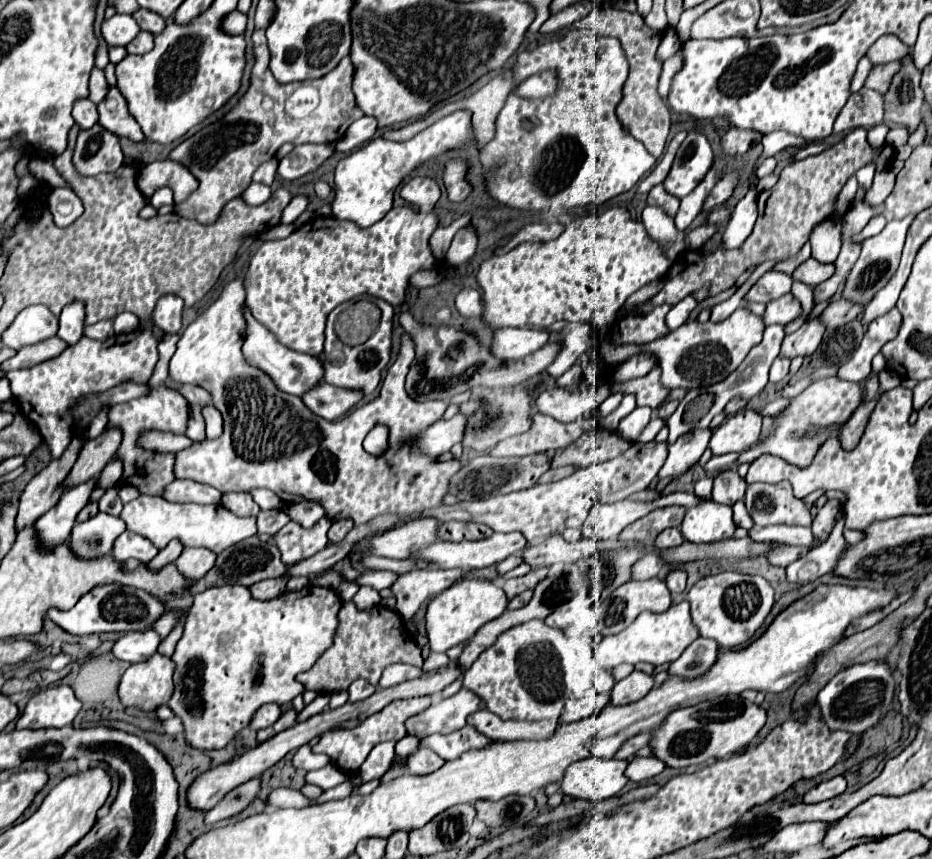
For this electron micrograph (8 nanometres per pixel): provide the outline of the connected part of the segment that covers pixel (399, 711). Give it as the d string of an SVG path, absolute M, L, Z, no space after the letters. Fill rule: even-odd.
M415 697L415 699L403 699L403 701L393 701L387 707L383 707L379 713L373 713L371 717L367 717L365 721L361 721L357 727L353 729L333 729L321 735L319 743L313 747L315 753L325 753L329 755L331 763L341 769L347 775L355 775L359 771L359 767L363 765L363 761L367 759L367 755L371 753L371 749L377 743L389 741L389 739L403 739L407 735L405 731L405 719L409 719L411 715L427 709L431 705L431 697Z

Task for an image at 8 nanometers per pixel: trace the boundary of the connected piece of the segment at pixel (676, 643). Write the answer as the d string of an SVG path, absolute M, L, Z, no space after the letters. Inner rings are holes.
M681 601L677 605L671 605L663 613L641 613L631 627L627 627L617 635L605 637L605 647L607 647L607 653L611 653L617 659L613 661L613 665L621 665L621 663L635 665L641 661L663 665L679 659L679 655L687 649L689 643L697 639L697 635L699 633L693 627L691 615L689 615L689 603Z

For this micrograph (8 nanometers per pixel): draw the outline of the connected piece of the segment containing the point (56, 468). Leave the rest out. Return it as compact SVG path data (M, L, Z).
M77 433L69 449L65 451L65 455L57 461L51 461L39 475L35 475L29 481L29 485L21 495L21 505L17 513L17 531L21 531L27 525L33 525L41 515L45 515L59 501L61 491L57 491L57 487L73 467L79 449L81 449L81 439Z

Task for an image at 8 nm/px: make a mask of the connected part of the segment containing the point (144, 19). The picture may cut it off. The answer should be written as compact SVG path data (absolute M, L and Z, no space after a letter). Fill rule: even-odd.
M143 7L133 13L133 19L139 23L139 27L141 27L143 31L149 31L149 33L153 33L153 35L161 33L163 27L165 27L165 19L163 19L161 15L157 15L157 13L149 11L149 9L143 9Z

